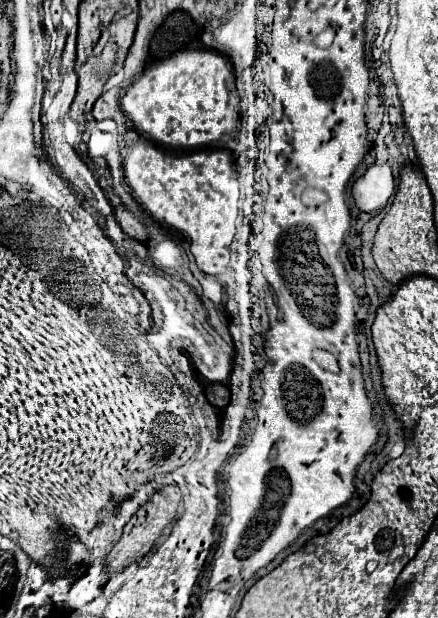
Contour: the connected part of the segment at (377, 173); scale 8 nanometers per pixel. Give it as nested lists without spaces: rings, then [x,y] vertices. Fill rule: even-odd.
[[[387,164],[371,166],[359,180],[355,180],[351,194],[355,204],[363,212],[383,210],[395,190],[395,180],[391,168]]]

